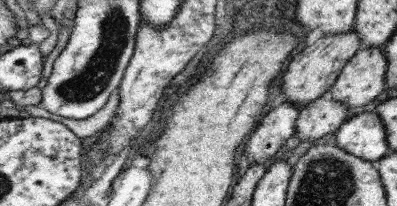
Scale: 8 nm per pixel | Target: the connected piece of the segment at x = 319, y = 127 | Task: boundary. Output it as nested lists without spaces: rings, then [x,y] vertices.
[[[325,91],[307,106],[299,107],[294,124],[294,135],[300,141],[319,139],[337,129],[346,119],[347,106],[331,99],[331,93]]]

